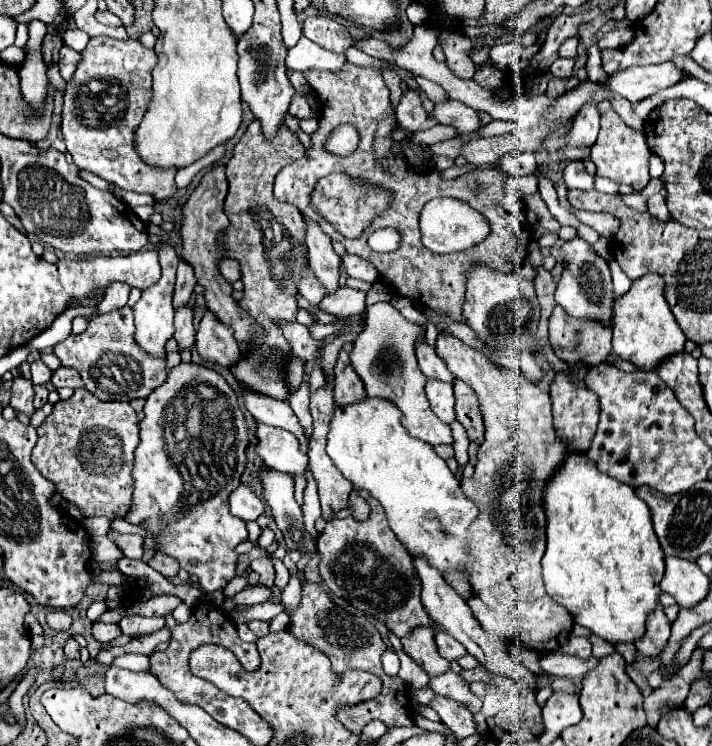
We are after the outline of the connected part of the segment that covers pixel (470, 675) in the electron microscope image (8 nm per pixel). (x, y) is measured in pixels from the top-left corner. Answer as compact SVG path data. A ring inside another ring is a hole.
M477 665L475 669L469 669L469 671L461 671L459 675L465 679L465 683L473 683L473 681L493 683L493 673L487 673L487 669L481 665Z

